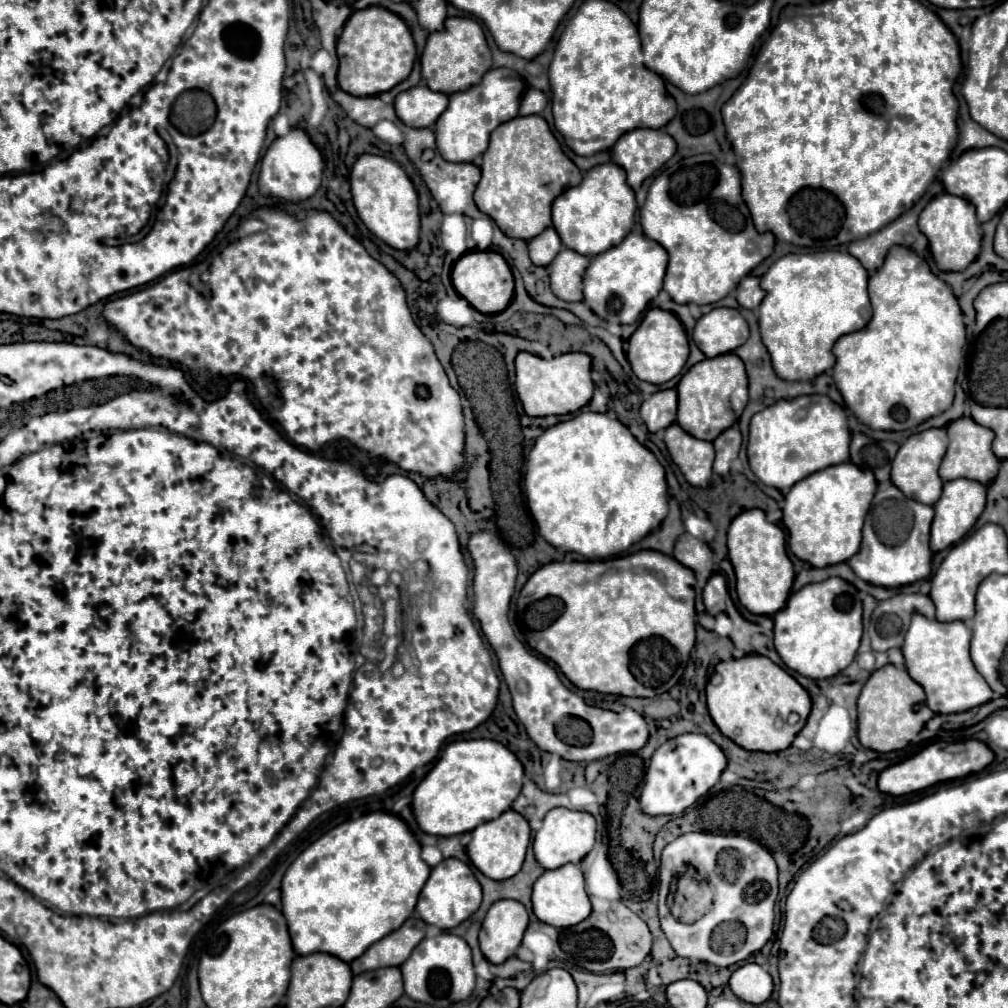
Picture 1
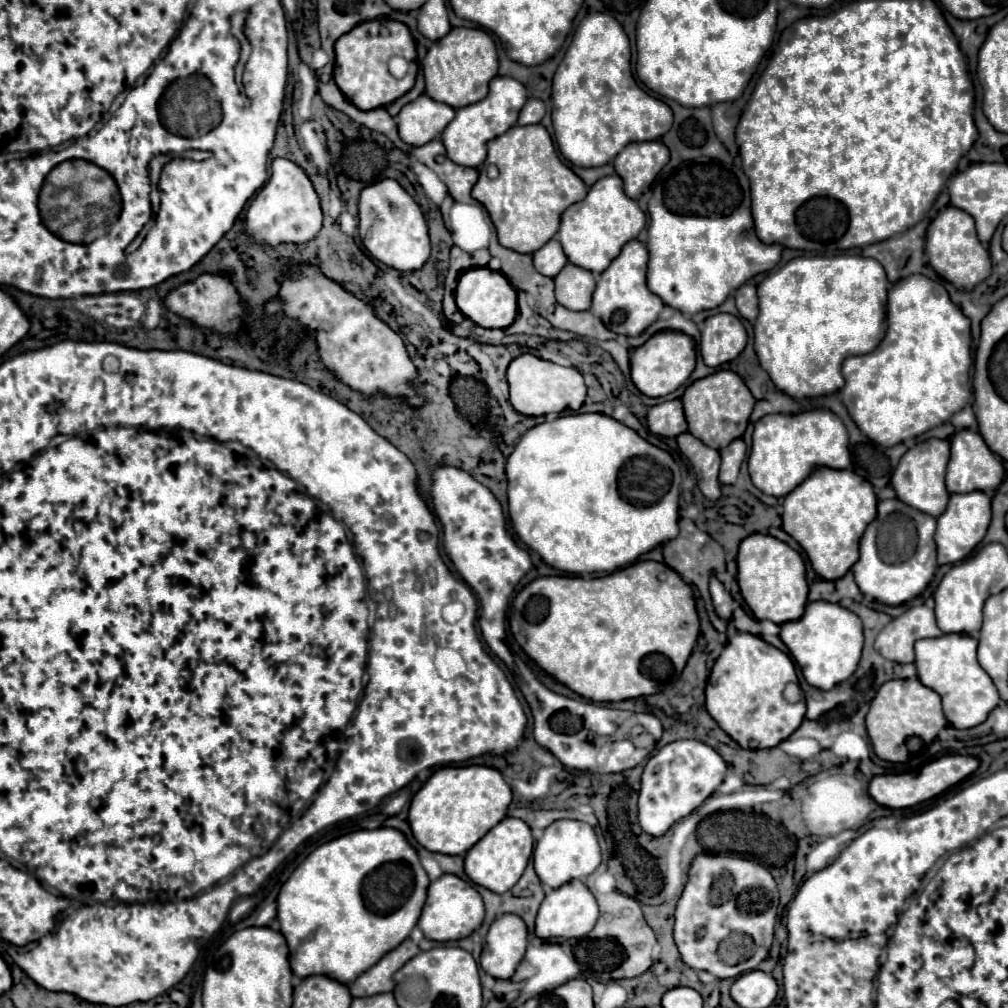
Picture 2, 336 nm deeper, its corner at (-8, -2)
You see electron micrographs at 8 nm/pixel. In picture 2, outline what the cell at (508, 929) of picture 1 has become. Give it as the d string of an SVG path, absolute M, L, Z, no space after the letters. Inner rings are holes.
M517 915L495 919L487 931L481 967L495 979L511 979L527 947L527 927Z

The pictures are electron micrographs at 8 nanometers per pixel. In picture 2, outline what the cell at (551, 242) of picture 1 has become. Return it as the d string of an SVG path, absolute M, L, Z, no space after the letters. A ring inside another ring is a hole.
M551 239L539 251L533 253L533 263L535 263L535 269L541 275L555 277L567 265L567 257L565 257L563 247L559 245L559 241Z

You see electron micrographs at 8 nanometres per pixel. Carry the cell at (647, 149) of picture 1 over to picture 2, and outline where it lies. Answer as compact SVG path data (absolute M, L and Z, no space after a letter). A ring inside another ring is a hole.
M645 141L627 145L613 161L617 175L623 179L625 195L637 199L645 183L649 183L669 161L669 149L661 141Z

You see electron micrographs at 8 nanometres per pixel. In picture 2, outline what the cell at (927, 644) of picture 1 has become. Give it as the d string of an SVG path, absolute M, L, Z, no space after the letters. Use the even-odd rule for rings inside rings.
M951 633L935 639L919 639L915 643L915 667L919 681L941 697L945 717L957 729L971 729L983 723L999 703L991 677L977 661L977 639L971 635Z

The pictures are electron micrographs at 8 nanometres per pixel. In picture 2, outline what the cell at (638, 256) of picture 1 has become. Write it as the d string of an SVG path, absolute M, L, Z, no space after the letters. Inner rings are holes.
M633 239L623 247L621 255L601 273L597 281L597 289L593 293L593 305L589 311L595 317L599 317L603 325L607 325L607 329L611 329L613 333L639 337L651 323L657 321L663 309L663 301L659 301L659 297L655 297L655 293L651 293L647 287L645 279L647 261L649 261L647 247L637 239Z

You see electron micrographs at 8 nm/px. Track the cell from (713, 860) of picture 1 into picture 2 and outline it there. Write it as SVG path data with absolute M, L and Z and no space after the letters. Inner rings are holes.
M697 855L675 911L675 943L681 953L681 959L697 971L703 969L713 973L717 979L737 977L747 971L753 971L771 949L777 907L777 883L765 867L735 855Z

